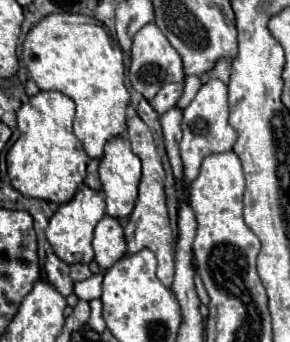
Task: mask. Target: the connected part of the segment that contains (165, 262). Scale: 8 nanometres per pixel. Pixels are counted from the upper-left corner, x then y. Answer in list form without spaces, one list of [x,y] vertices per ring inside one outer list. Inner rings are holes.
[[[138,115],[128,117],[128,139],[132,143],[132,151],[142,161],[142,179],[140,179],[138,201],[136,201],[136,207],[134,207],[132,215],[130,215],[128,225],[124,227],[128,253],[138,253],[144,247],[152,249],[156,259],[158,259],[158,277],[160,277],[160,281],[164,281],[164,285],[170,287],[172,277],[174,277],[174,237],[172,237],[172,229],[170,229],[170,221],[168,221],[166,197],[164,197],[164,167],[162,167],[160,155],[156,151],[152,131]]]

